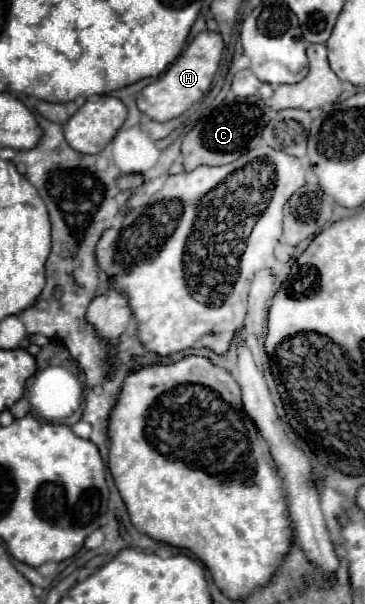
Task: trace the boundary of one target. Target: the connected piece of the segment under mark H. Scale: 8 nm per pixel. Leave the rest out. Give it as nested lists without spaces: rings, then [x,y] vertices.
[[[214,31],[198,33],[192,39],[192,43],[186,47],[186,51],[168,67],[168,71],[158,81],[146,85],[138,93],[138,109],[146,117],[160,121],[160,123],[176,119],[182,113],[186,113],[196,101],[204,97],[204,93],[208,93],[210,83],[218,71],[222,49],[224,49],[224,43],[222,43],[220,33],[214,33]]]

